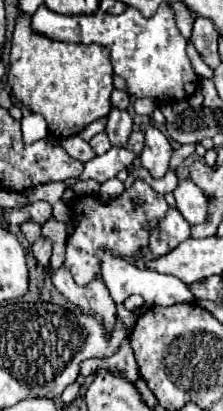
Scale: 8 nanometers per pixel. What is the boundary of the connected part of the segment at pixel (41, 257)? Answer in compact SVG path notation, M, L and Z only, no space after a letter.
M40 236L40 238L32 244L32 252L34 252L38 264L42 264L44 268L48 266L48 260L50 260L50 254L52 254L52 246L54 246L52 240L46 238L46 236Z

